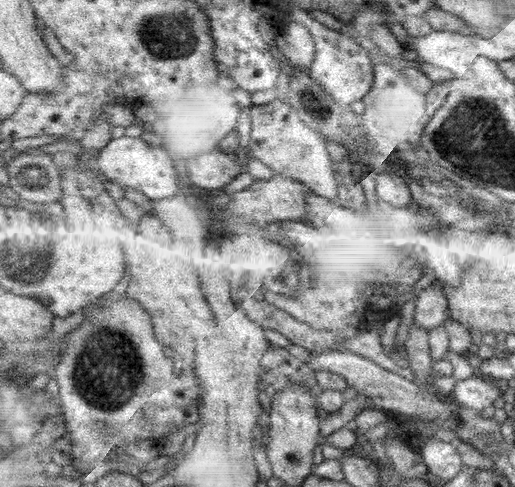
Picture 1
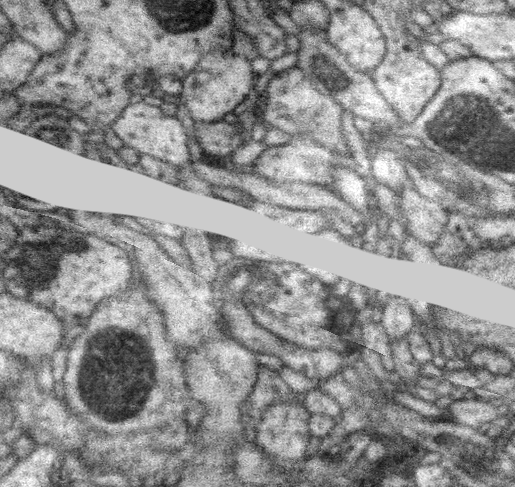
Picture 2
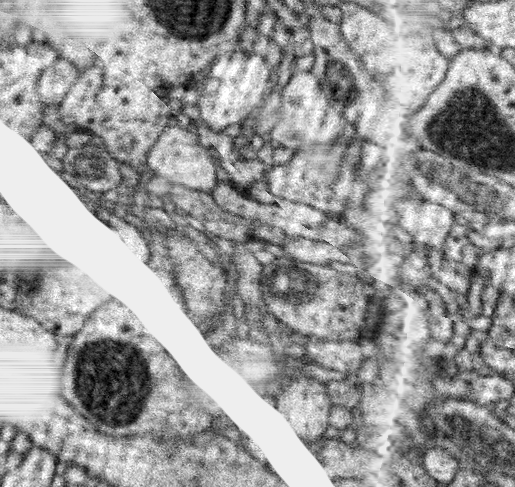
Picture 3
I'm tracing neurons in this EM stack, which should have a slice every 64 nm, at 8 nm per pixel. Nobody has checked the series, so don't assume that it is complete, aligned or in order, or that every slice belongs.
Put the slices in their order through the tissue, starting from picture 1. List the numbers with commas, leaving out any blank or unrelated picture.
1, 2, 3

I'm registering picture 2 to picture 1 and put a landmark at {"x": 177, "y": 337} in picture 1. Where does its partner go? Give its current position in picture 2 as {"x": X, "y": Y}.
{"x": 186, "y": 339}

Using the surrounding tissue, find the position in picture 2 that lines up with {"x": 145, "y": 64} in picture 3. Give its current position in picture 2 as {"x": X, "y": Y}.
{"x": 135, "y": 57}

